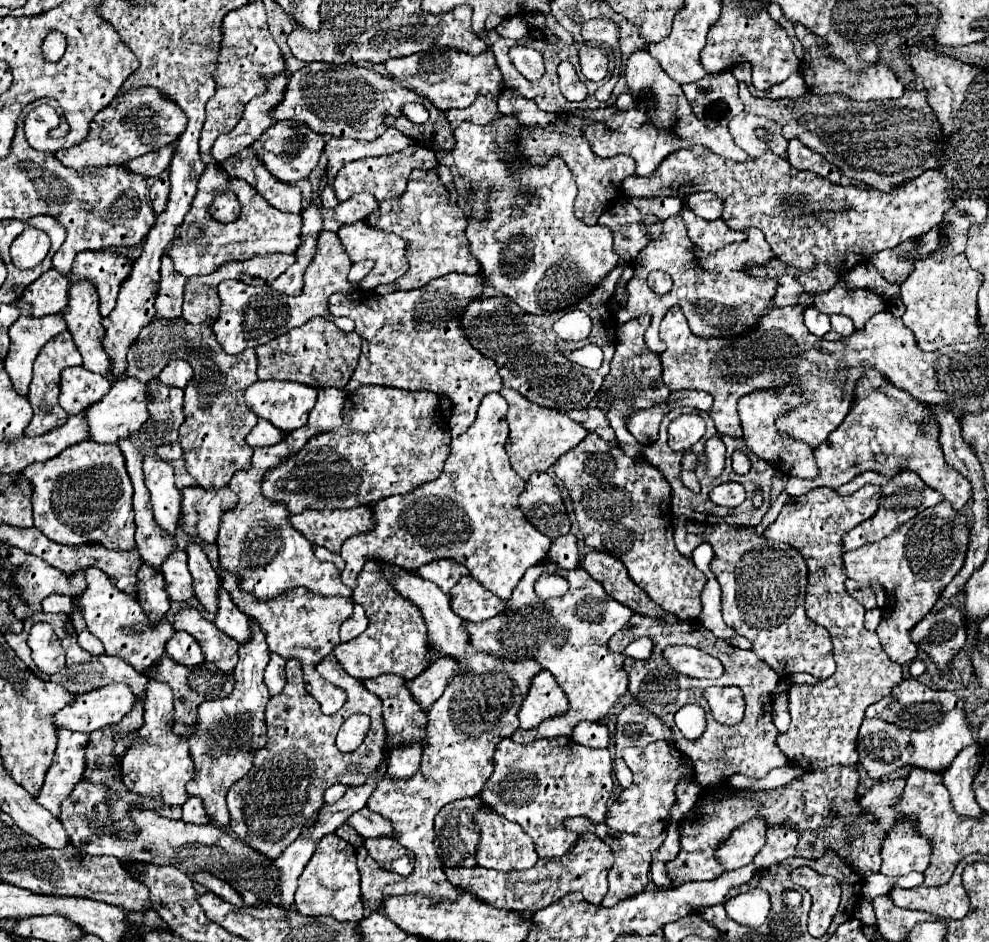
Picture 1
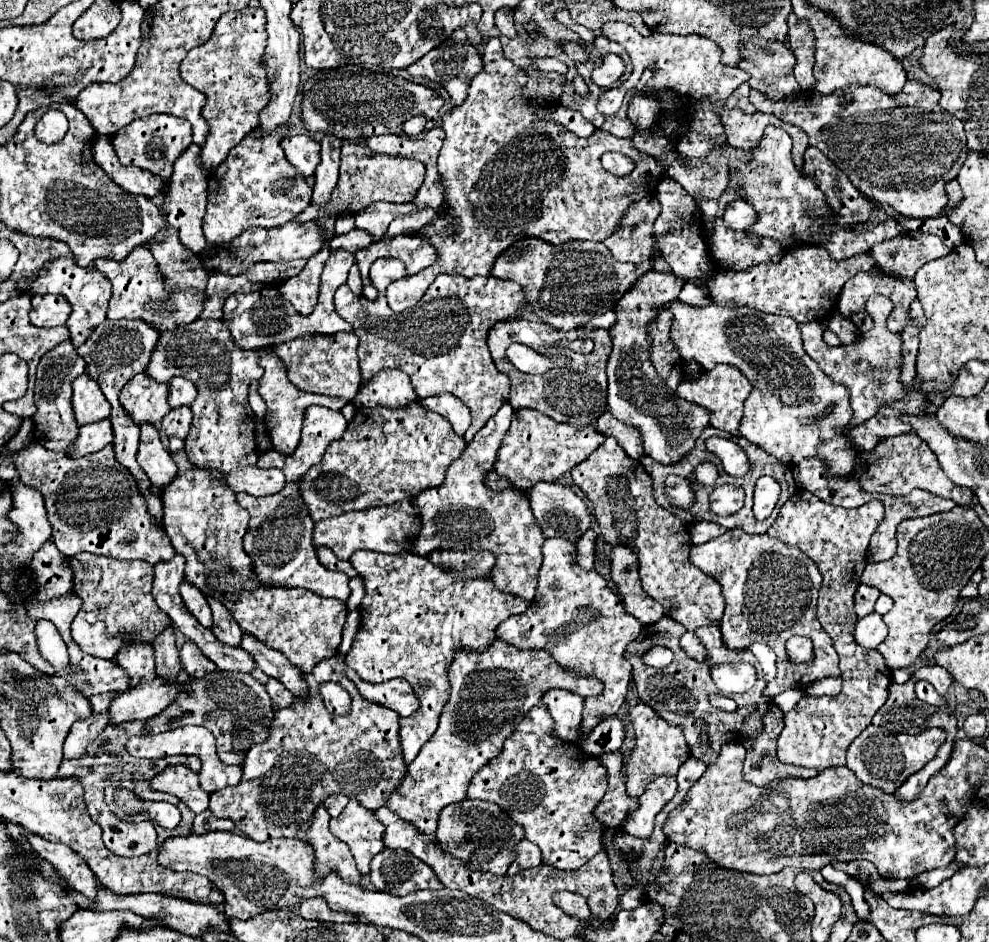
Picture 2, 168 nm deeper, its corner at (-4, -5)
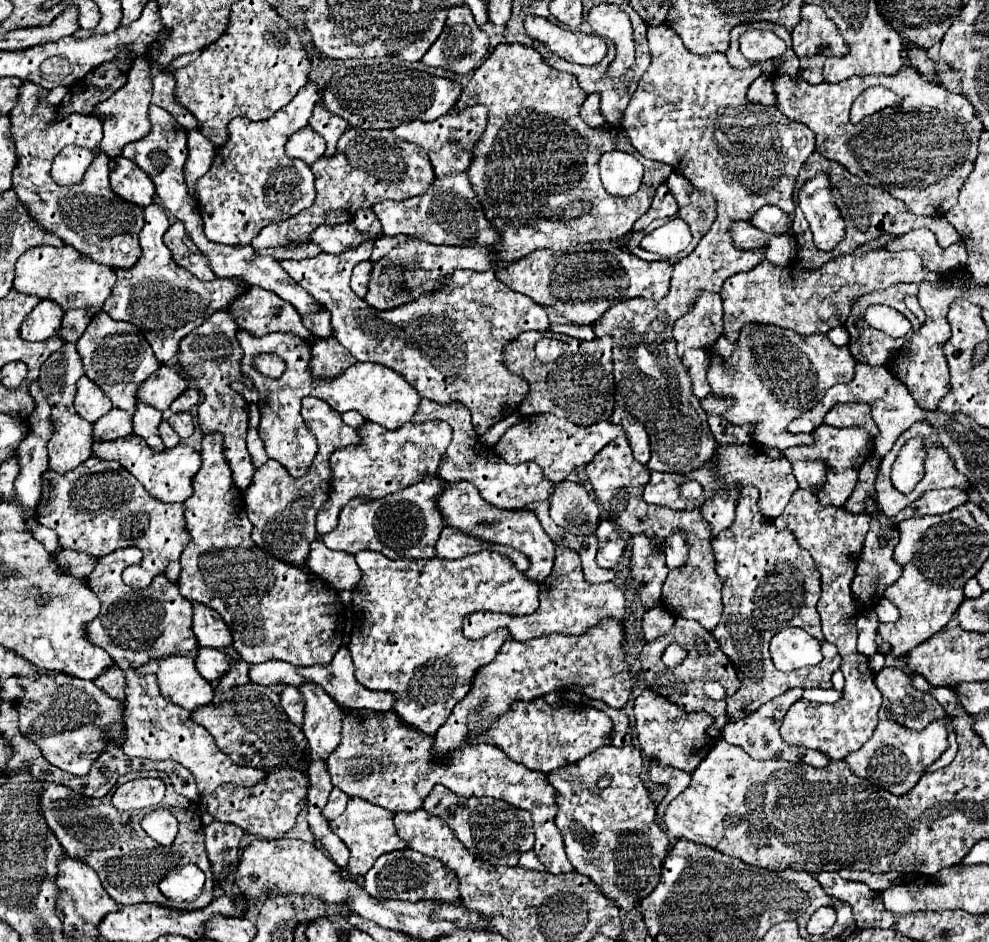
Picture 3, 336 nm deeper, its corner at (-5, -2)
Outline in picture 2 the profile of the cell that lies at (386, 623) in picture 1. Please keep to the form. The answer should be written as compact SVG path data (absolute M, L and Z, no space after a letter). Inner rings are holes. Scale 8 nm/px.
M355 551L349 561L355 567L355 571L365 579L365 597L359 607L361 627L351 651L345 657L345 663L353 667L363 681L369 683L381 683L395 677L403 677L413 685L413 691L421 699L421 709L415 711L415 715L401 719L399 723L403 759L405 763L411 763L437 729L441 707L449 697L447 671L449 663L453 661L453 651L457 647L481 651L481 647L487 647L491 641L495 641L497 625L515 613L523 613L525 607L529 607L529 603L513 595L501 595L501 591L493 587L493 581L489 577L461 579L437 565L431 565L429 559L421 559L413 553L389 555L377 551Z

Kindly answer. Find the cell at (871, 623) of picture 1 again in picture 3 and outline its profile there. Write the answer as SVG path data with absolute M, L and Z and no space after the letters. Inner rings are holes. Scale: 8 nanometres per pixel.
M872 610L862 614L856 622L856 628L858 628L858 652L870 658L872 654L876 654L876 644L874 644L874 634L878 630L876 614Z

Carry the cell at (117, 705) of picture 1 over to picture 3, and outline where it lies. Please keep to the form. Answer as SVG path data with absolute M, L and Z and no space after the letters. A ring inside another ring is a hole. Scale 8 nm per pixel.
M168 656L160 660L158 686L162 686L162 698L182 706L196 710L208 704L214 696L214 688L204 676L198 672L194 658L188 656Z

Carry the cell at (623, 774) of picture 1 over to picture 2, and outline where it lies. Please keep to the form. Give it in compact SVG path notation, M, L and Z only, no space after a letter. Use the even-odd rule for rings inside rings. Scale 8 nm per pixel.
M637 703L631 711L631 723L635 729L635 747L631 749L629 761L625 765L625 777L627 777L627 795L639 797L643 793L643 787L647 781L651 781L657 775L675 775L679 767L689 757L689 747L685 743L681 727L673 727L665 723L649 705Z

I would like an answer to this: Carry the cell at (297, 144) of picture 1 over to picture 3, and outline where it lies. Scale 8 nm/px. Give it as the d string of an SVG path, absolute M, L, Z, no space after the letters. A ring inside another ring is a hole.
M310 126L292 134L286 144L286 152L294 158L304 160L306 164L314 164L314 160L322 158L324 150L326 150L326 142Z

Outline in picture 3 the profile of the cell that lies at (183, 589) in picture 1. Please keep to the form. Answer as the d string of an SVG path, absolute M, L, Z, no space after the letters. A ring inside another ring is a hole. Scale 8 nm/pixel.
M194 604L194 620L192 632L202 648L218 648L224 650L232 644L230 630L218 612L210 612L210 608L202 608L202 604Z

